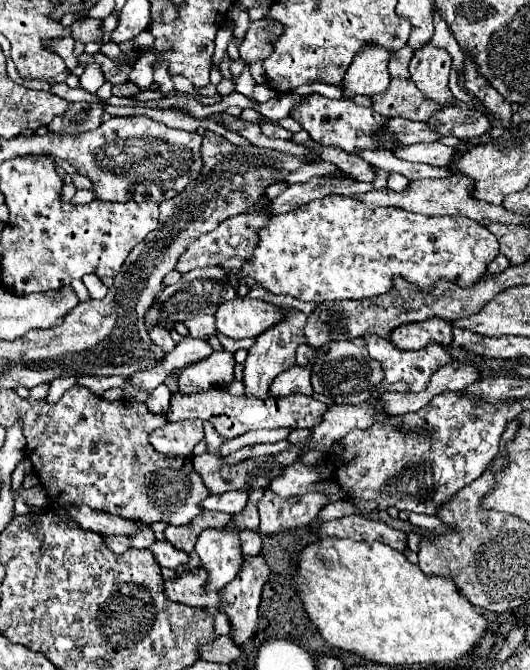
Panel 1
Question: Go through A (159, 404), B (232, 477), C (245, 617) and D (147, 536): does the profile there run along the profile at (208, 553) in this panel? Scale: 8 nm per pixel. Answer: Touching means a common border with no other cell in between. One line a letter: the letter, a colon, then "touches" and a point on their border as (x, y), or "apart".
A: apart
B: apart
C: touches (236, 573)
D: apart

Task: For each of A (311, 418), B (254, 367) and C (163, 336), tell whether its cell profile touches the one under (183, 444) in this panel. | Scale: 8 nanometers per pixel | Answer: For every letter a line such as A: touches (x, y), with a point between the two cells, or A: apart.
A: touches (186, 419)
B: apart
C: apart

